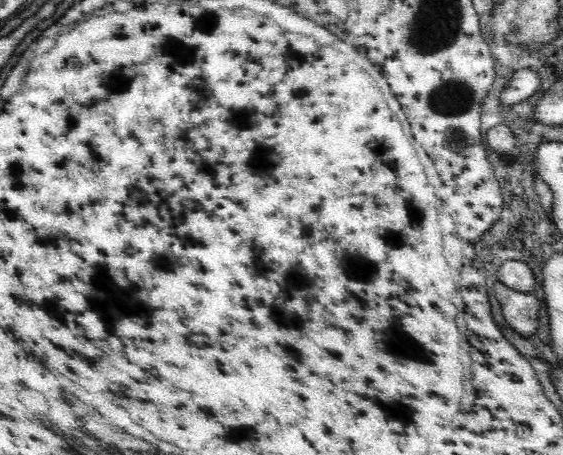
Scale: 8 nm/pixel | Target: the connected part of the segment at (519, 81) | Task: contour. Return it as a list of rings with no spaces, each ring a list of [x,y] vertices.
[[[531,68],[516,71],[510,77],[509,83],[499,91],[499,104],[510,108],[525,101],[537,91],[539,81],[539,76],[535,75]]]

